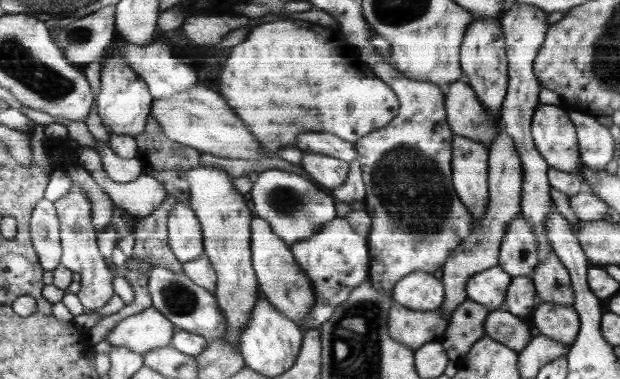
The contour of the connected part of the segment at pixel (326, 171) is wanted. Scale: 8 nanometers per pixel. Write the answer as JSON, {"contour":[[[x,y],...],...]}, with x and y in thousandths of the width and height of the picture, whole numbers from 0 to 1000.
{"contour":[[[513,401],[487,404],[485,438],[516,488],[537,501],[558,480],[565,433],[556,422]]]}

